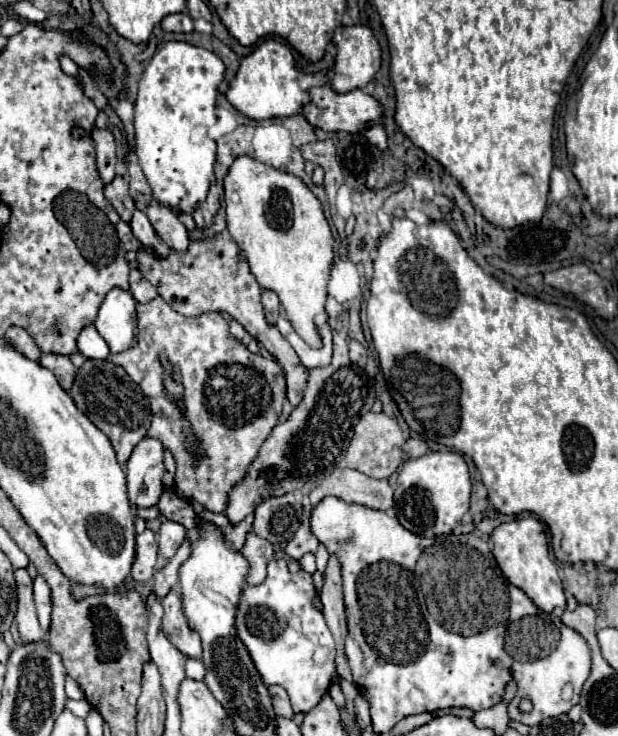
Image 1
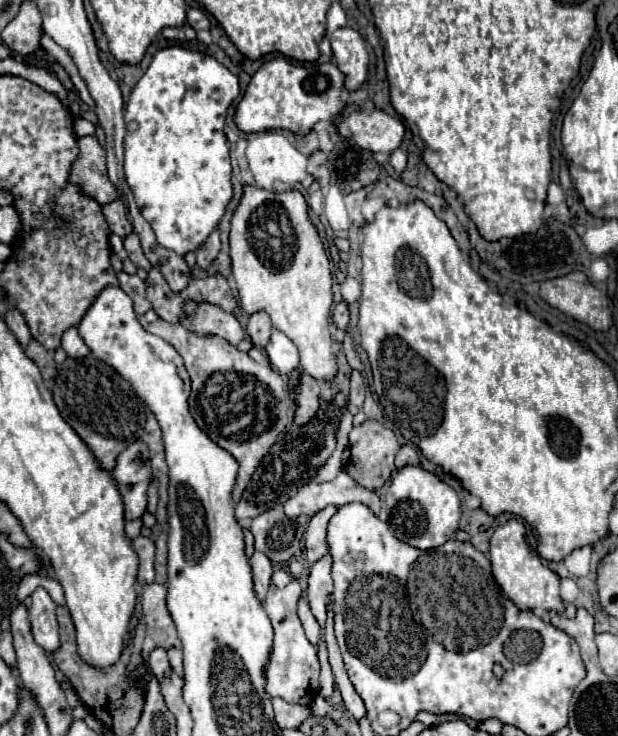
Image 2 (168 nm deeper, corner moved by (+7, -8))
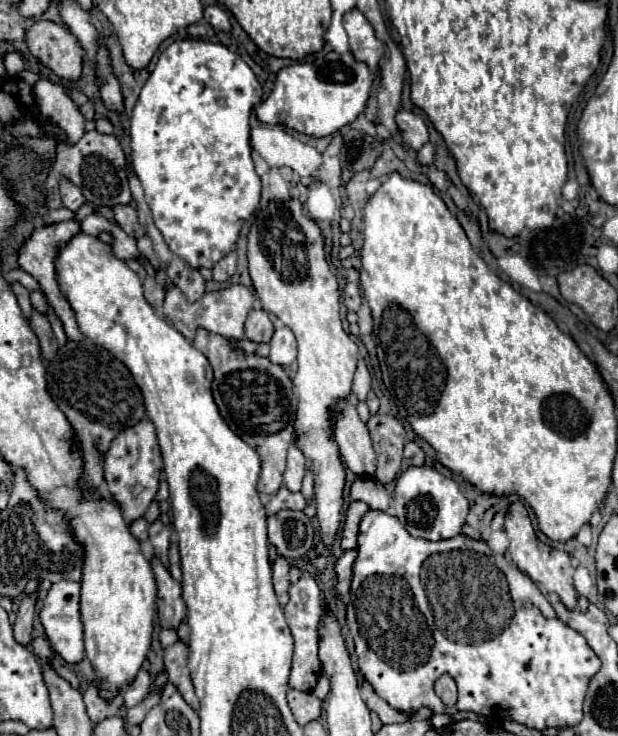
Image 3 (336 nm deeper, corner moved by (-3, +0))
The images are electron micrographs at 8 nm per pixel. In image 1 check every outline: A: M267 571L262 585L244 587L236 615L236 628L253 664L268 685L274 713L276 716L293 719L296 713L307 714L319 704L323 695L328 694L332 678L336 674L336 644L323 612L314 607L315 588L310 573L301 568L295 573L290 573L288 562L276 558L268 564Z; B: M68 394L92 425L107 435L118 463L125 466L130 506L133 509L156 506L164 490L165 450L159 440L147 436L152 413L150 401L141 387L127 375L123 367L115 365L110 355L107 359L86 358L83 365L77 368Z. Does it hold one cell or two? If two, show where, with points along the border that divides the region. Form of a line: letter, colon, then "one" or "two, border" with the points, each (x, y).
A: two, border (268, 686), (278, 684), (287, 693), (295, 714)
B: two, border (146, 436), (131, 450), (125, 465)

